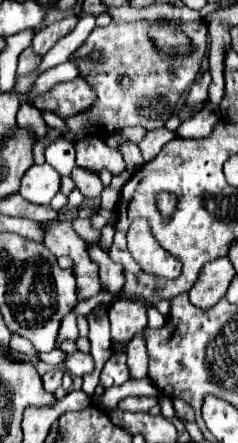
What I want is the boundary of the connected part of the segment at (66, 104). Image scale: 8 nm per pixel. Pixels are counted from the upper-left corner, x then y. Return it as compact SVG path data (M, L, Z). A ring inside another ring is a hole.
M82 78L62 82L54 86L50 92L38 96L34 100L34 106L40 110L52 110L60 118L68 118L70 114L78 114L94 104L94 92Z

